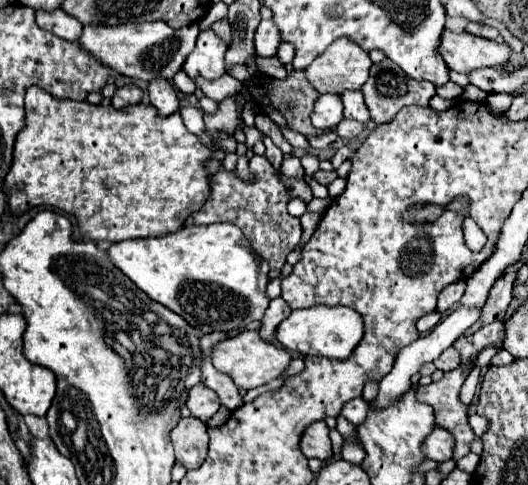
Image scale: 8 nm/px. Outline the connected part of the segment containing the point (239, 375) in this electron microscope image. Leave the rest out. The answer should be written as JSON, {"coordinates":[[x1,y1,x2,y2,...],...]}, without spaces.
{"coordinates":[[244,331,236,337,230,337,230,339,224,339,222,343,218,343,214,347,214,353,212,353,212,363,218,371,226,373,232,377,232,381,242,387,242,389,254,389,254,387,260,387,260,385,266,385,270,381,274,381,276,377,280,377,288,365,292,361,292,353,286,351,284,347,280,345,274,345,274,343,268,343,264,341,256,331]]}

